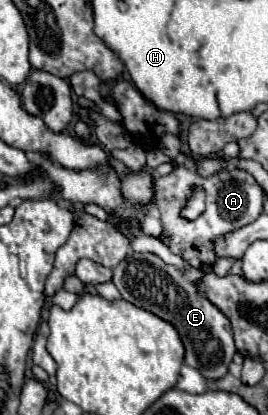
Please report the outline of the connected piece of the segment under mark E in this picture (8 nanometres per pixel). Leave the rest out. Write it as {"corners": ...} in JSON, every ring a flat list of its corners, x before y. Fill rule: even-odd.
{"corners":[[131,251,127,259,113,269,113,283,125,301,161,317,177,329,185,347,185,363,189,367,195,367,207,379,219,379,227,373,237,349,229,319,199,289,199,281,203,279,203,275,205,273,197,267,179,269,167,265,155,253]]}

